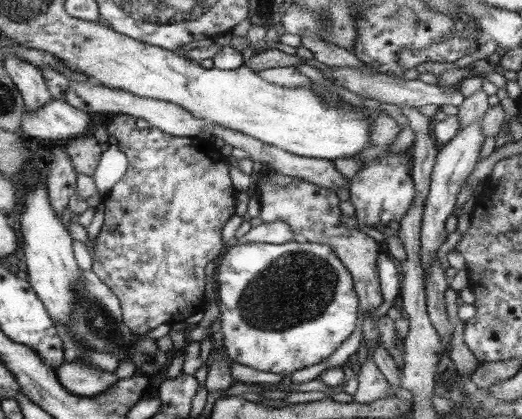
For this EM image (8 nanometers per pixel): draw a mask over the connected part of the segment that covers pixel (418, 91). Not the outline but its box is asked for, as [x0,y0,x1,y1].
[322,68,465,107]

